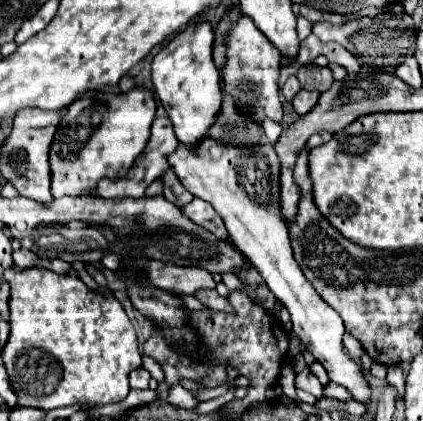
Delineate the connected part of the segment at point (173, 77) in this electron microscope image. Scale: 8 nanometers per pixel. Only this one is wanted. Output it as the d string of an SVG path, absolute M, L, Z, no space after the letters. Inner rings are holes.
M208 20L188 26L176 34L152 60L152 84L164 104L178 140L182 144L198 144L214 122L214 114L220 110L220 76L212 62L214 30Z

